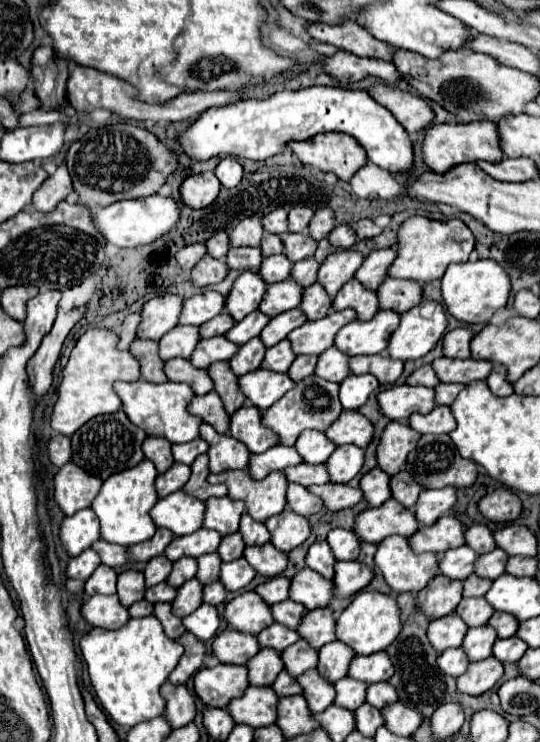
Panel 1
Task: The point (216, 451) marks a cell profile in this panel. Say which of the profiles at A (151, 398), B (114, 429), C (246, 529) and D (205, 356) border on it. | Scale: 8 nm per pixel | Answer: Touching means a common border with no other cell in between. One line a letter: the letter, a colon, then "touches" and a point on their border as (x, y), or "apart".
A: touches (199, 428)
B: apart
C: apart
D: apart

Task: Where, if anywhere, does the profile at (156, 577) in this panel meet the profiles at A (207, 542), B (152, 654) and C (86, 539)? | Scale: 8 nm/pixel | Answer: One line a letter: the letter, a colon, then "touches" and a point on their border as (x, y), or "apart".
A: touches (168, 557)
B: apart
C: apart

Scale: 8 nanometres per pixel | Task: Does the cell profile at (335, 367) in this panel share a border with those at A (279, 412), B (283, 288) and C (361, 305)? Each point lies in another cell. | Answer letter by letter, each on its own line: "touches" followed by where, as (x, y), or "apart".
A: touches (326, 379)
B: apart
C: apart

